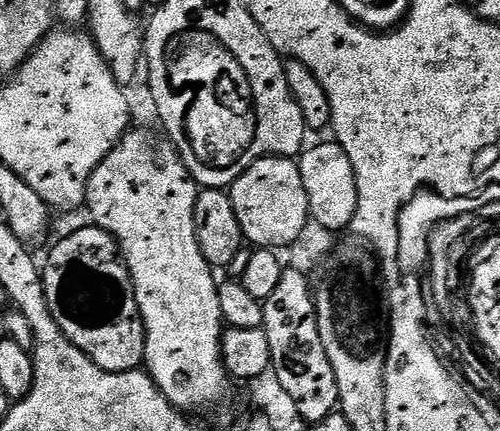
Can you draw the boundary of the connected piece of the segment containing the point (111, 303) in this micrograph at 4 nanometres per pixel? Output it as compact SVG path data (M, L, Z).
M93 224L82 226L62 238L50 250L42 272L42 283L46 286L46 295L52 316L56 316L56 324L100 368L108 372L128 372L137 370L146 360L146 326L142 323L140 308L136 304L134 281L130 269L122 257L122 249L110 234L109 230L101 230Z

